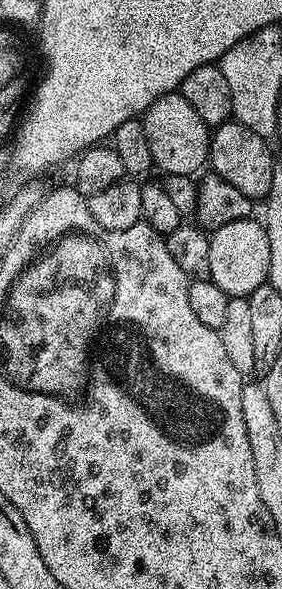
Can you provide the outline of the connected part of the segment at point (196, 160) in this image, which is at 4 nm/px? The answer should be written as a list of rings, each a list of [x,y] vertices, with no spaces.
[[[172,93],[169,95],[159,95],[153,105],[144,111],[142,116],[145,125],[145,137],[149,137],[149,153],[153,153],[153,164],[156,168],[160,167],[163,175],[189,175],[194,176],[195,171],[202,172],[208,162],[211,153],[211,131],[201,117],[193,110],[193,105],[185,101],[182,93]]]

